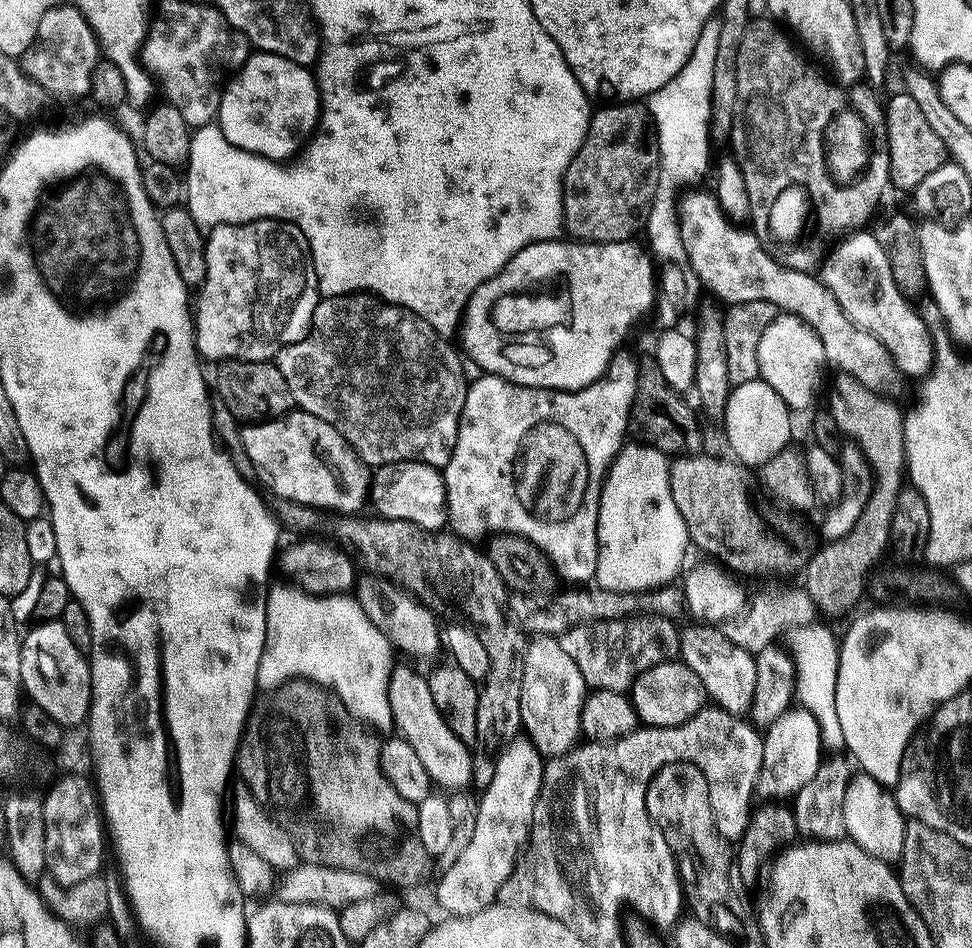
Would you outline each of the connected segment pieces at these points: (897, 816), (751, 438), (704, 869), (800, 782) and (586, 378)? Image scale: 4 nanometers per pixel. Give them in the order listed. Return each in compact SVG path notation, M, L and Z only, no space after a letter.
M853 775L844 799L844 830L852 843L879 860L896 862L904 855L905 827L906 817L896 805L895 795L872 776Z
M751 380L735 385L728 394L722 427L737 461L745 467L760 468L774 454L778 454L789 445L792 430L791 410L778 396L778 392L766 381Z
M690 762L662 766L654 774L646 794L646 810L670 846L681 877L708 904L724 904L732 896L734 848L719 833L710 806L710 790L702 770Z
M799 706L783 712L775 722L763 733L764 749L762 750L762 766L756 779L757 797L765 796L768 802L784 802L786 798L795 797L796 793L814 778L818 766L822 762L822 745L820 743L820 727L804 708Z
M557 238L543 240L541 244L525 244L499 274L485 278L464 305L463 355L472 359L481 373L500 376L522 386L565 392L590 386L607 372L612 355L621 347L620 342L628 332L627 327L648 307L647 312L653 307L654 260L644 252L640 252L632 240L594 244Z

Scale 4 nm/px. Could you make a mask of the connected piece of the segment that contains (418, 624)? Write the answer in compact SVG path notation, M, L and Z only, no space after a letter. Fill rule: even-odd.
M371 574L357 575L354 583L354 599L362 606L366 618L370 618L370 622L374 622L374 626L378 626L380 633L387 638L397 653L405 652L408 656L432 656L436 651L441 651L442 628L441 625L436 625L437 617L423 604L409 596L403 588L393 584L391 580Z

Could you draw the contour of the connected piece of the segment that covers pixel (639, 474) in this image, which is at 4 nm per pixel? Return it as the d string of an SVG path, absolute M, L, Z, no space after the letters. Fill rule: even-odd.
M628 442L621 447L608 469L608 475L604 477L604 489L600 491L596 537L600 545L594 580L601 589L642 592L644 589L659 588L660 585L671 585L681 575L690 541L686 522L682 522L682 514L678 514L678 506L674 504L674 494L670 488L669 457L639 442Z

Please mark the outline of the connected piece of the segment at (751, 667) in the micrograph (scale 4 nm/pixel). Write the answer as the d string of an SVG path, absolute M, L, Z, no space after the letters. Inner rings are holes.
M692 622L688 629L683 629L680 632L679 659L698 674L709 697L720 696L718 704L725 712L744 714L749 711L756 681L755 655L724 636L719 627L707 622Z

